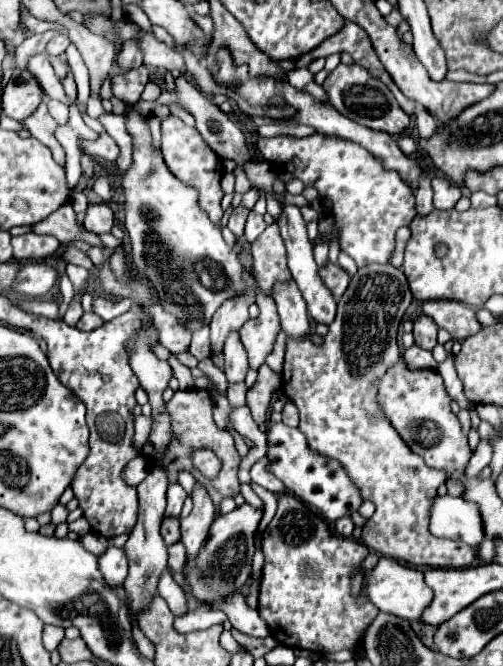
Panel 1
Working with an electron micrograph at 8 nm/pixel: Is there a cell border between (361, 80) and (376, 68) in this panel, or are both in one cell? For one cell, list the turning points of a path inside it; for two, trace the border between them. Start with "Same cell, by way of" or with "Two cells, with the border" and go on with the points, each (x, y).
Two cells, with the border (354, 63), (368, 70), (369, 74), (373, 75), (373, 78), (381, 80), (391, 90), (399, 106), (413, 118)

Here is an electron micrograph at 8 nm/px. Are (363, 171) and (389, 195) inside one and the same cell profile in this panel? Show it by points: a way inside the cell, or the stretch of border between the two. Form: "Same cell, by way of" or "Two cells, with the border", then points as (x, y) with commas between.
Same cell, by way of (382, 177)

